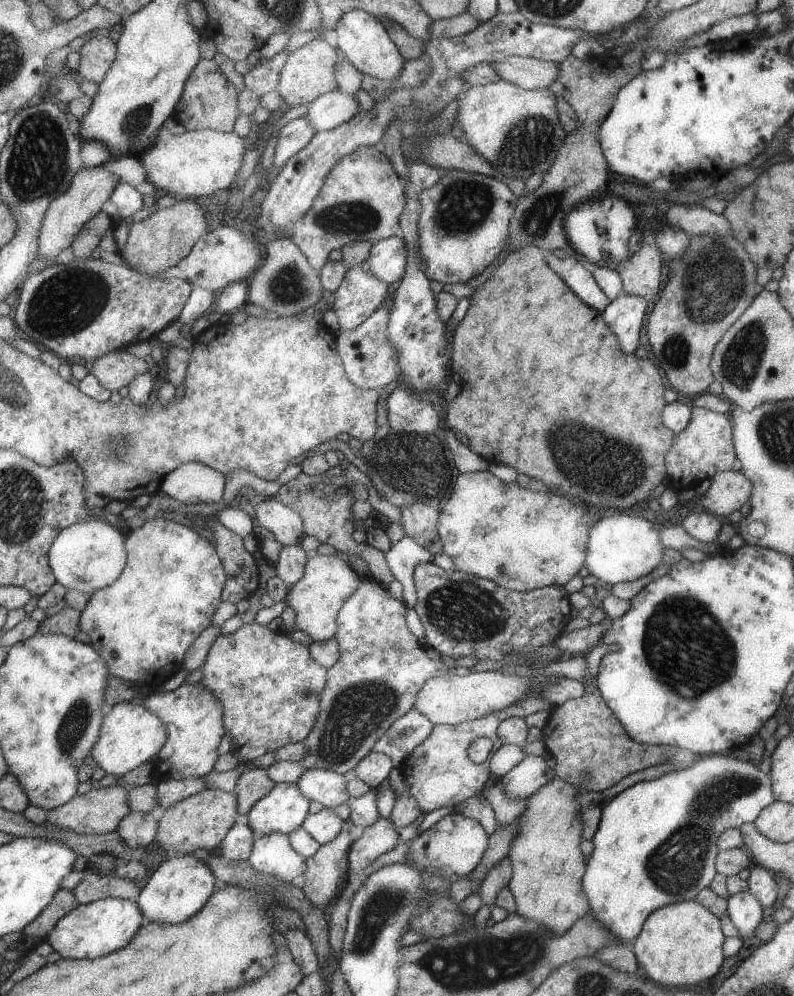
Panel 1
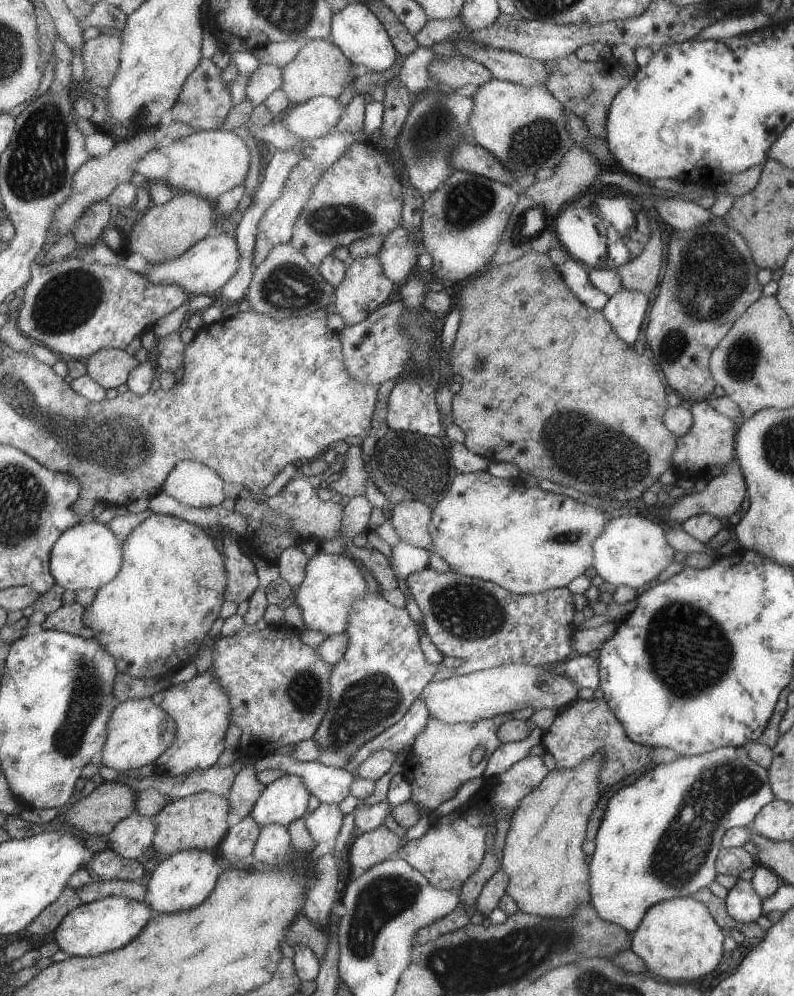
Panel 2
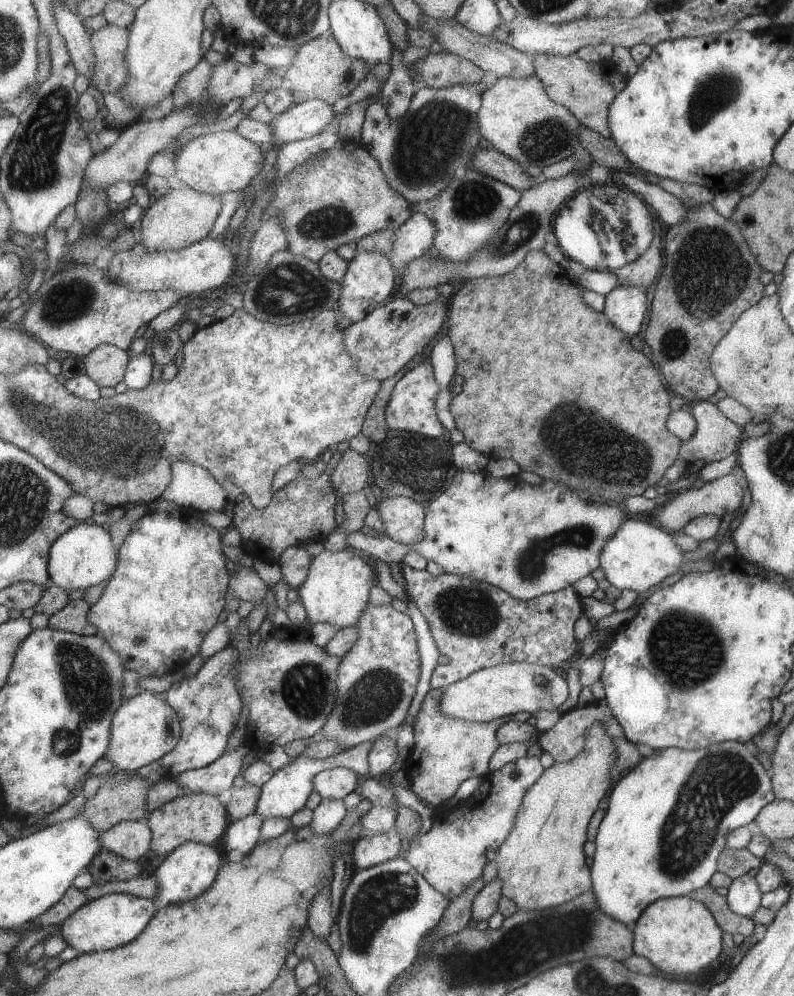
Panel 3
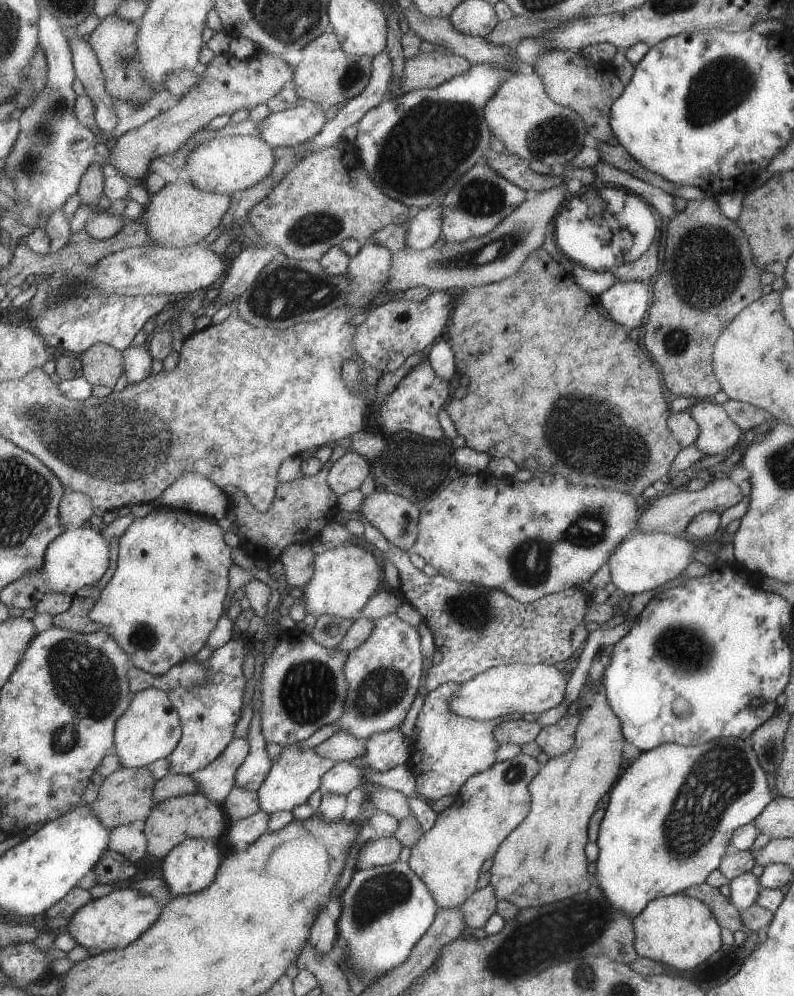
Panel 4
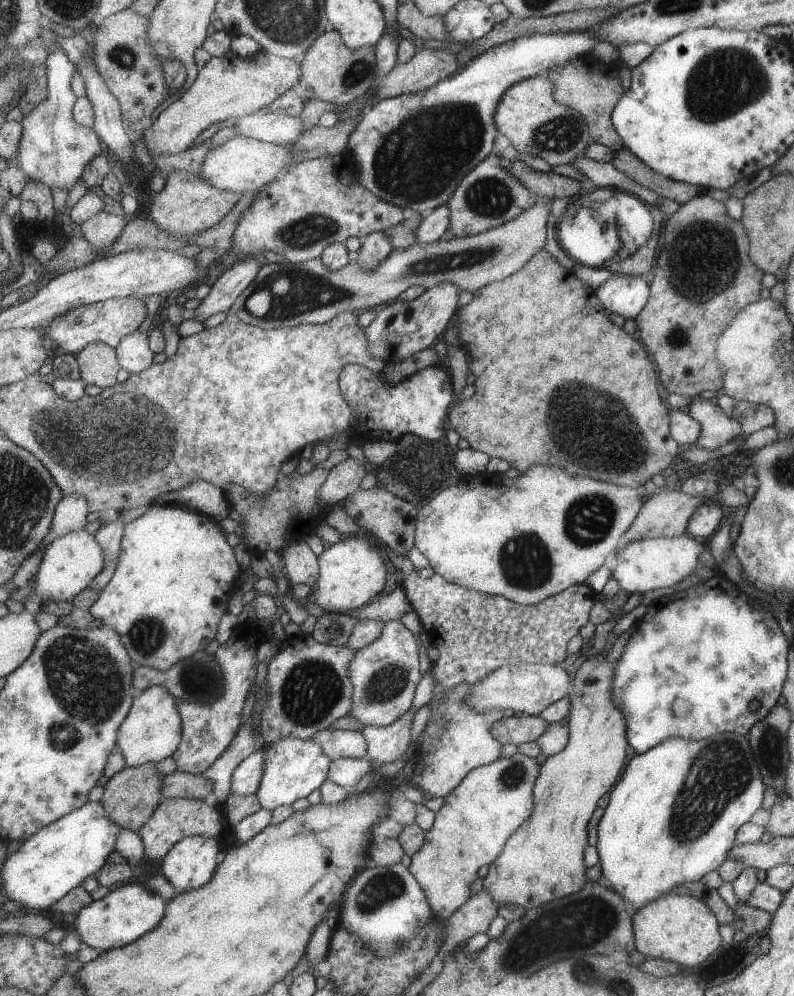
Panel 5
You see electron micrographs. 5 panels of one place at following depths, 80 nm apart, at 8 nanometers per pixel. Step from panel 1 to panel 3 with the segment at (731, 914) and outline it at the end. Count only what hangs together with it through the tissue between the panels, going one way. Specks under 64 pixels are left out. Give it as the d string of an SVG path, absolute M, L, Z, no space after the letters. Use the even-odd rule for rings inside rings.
M745 874L732 879L725 898L731 912L748 917L760 906L761 895L755 879Z

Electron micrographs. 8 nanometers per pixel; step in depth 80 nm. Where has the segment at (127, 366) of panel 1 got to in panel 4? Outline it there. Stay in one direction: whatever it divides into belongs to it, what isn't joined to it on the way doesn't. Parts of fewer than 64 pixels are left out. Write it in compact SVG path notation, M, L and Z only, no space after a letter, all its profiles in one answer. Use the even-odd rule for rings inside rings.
M97 343L81 356L83 374L91 384L107 386L111 389L117 382L119 376L124 372L124 351L114 346Z

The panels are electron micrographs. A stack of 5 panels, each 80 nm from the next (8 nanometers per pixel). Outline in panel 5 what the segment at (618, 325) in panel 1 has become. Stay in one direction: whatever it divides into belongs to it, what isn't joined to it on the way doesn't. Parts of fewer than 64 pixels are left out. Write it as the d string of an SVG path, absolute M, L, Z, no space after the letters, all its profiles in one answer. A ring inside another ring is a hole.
M611 274L594 293L604 308L613 315L635 318L643 310L647 298L645 276Z

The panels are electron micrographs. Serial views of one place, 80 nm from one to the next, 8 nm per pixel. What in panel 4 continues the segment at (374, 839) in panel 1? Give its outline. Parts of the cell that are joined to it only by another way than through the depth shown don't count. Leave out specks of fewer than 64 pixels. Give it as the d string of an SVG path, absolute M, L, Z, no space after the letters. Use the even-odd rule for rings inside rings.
M379 837L357 848L357 868L370 869L399 861L404 844L396 837Z

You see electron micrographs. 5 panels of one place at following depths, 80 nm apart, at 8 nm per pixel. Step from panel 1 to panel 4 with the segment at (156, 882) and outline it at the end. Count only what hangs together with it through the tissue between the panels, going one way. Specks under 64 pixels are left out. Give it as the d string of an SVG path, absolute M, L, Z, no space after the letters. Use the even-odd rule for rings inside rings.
M186 838L164 858L162 863L163 877L170 888L170 896L158 900L162 908L173 896L188 895L201 892L212 885L221 863L221 850L217 848L216 840L210 841L198 838Z

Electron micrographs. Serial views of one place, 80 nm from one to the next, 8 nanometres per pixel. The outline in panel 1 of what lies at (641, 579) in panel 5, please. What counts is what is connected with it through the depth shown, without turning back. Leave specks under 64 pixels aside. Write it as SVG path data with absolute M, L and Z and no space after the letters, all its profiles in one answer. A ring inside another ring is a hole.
M614 512L612 516L597 520L589 530L586 539L586 558L584 570L599 580L613 586L615 582L631 582L649 574L661 562L663 545L660 541L659 528L651 520L627 516Z

